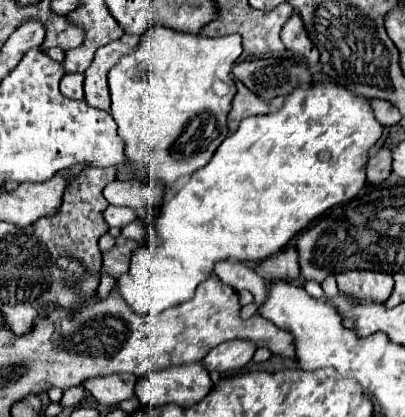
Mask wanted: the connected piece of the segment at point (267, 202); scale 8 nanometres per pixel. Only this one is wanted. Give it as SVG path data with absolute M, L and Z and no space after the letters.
M332 82L296 88L286 96L278 112L244 118L240 128L218 146L212 160L192 174L174 198L158 208L158 214L146 220L150 236L144 246L132 252L128 274L116 280L116 292L136 314L162 314L172 306L188 302L196 286L214 272L216 262L264 260L280 252L288 240L314 218L336 204L352 200L362 190L366 184L364 166L368 148L376 144L380 136L382 124L374 118L366 100Z

